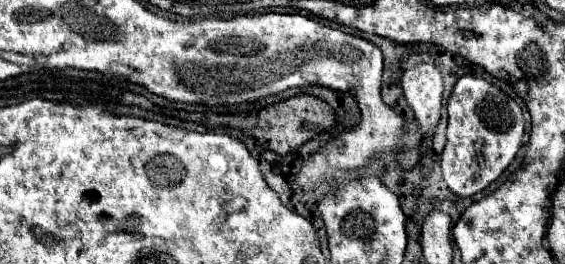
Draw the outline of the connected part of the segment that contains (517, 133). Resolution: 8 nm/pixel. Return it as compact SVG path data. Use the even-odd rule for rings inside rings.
M464 75L458 79L458 83L452 89L452 95L448 99L448 135L446 135L446 147L442 151L440 167L446 185L450 185L450 191L460 197L472 197L474 193L486 189L492 181L496 181L504 169L512 163L516 157L522 137L524 137L524 117L522 109L514 101L502 101L502 93L498 87L490 85L484 79L476 79L472 75ZM484 139L484 159L486 159L486 171L478 167L476 163L476 151L474 141Z

